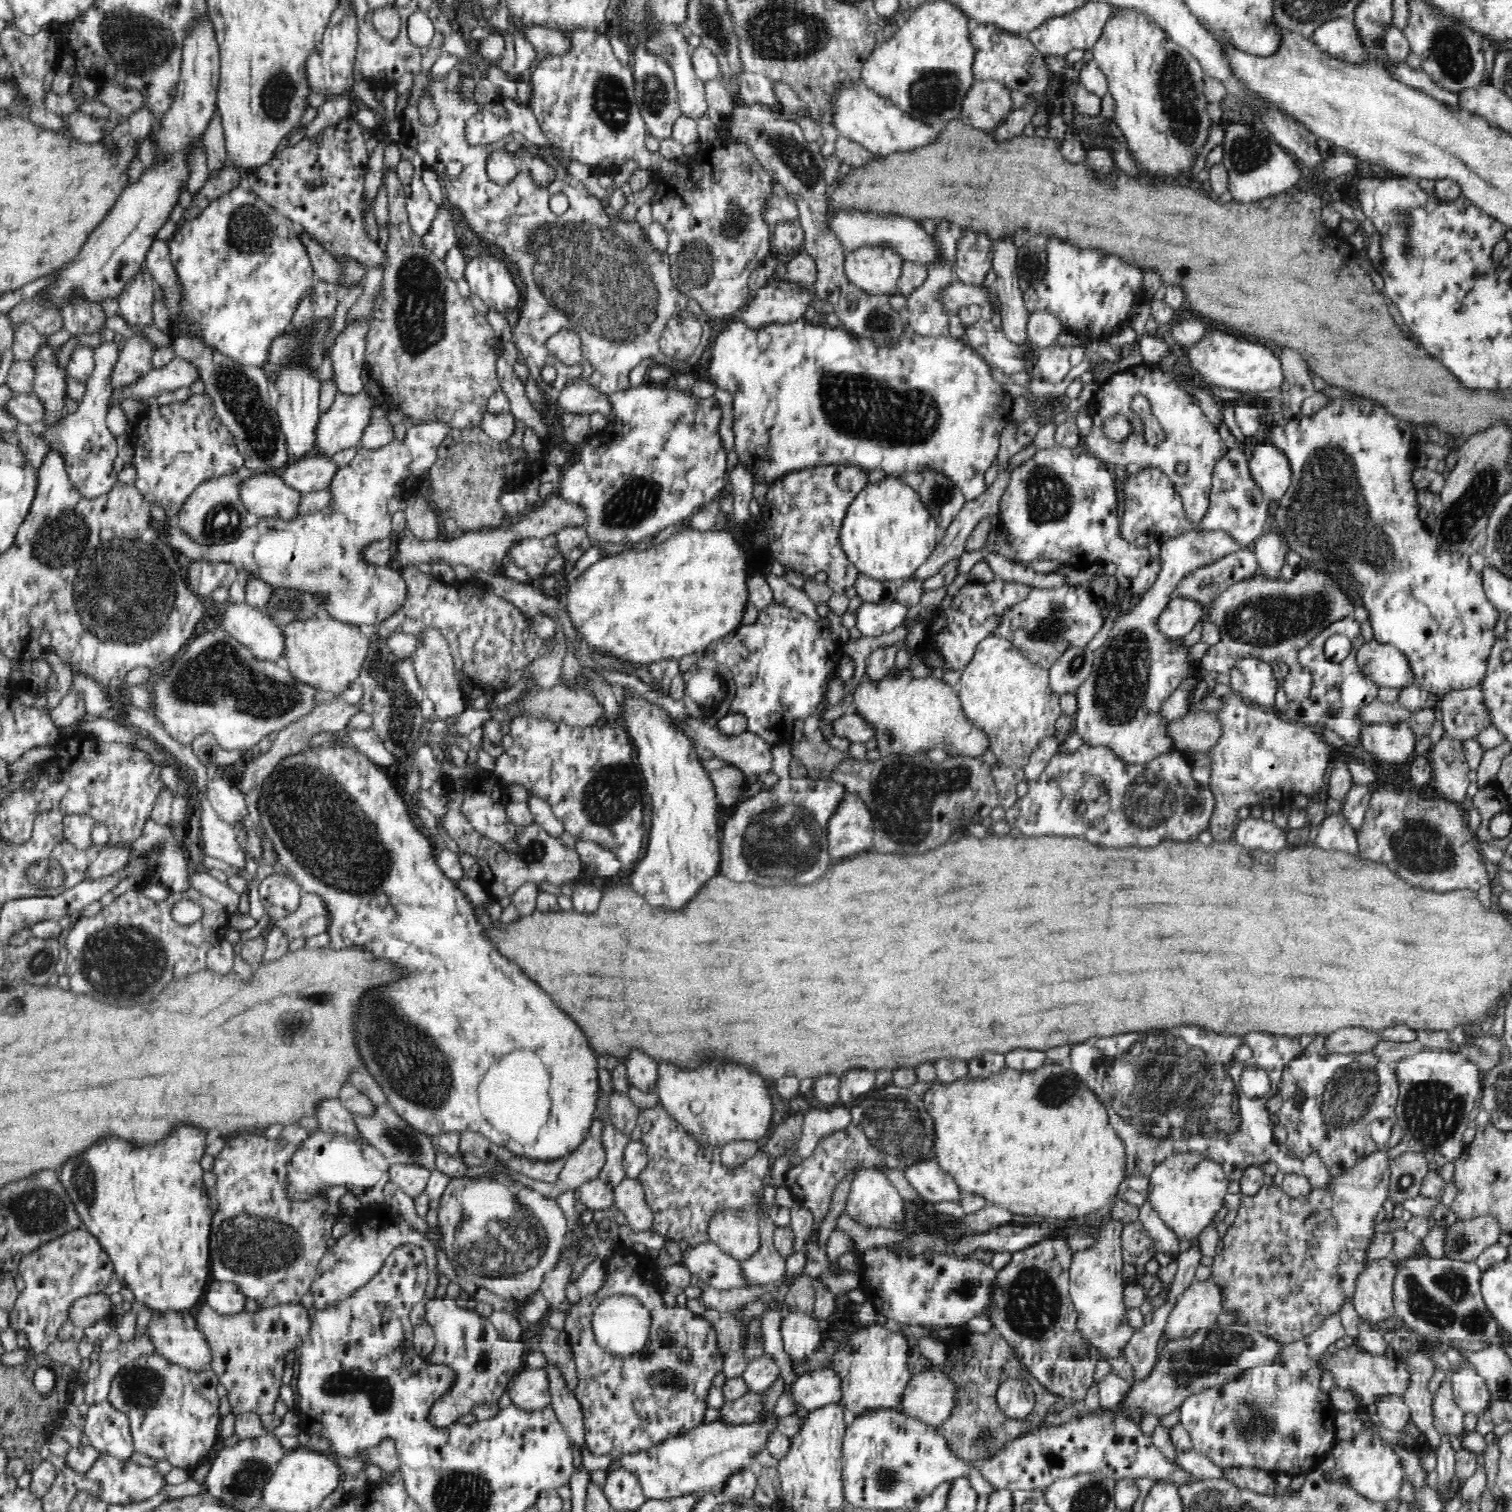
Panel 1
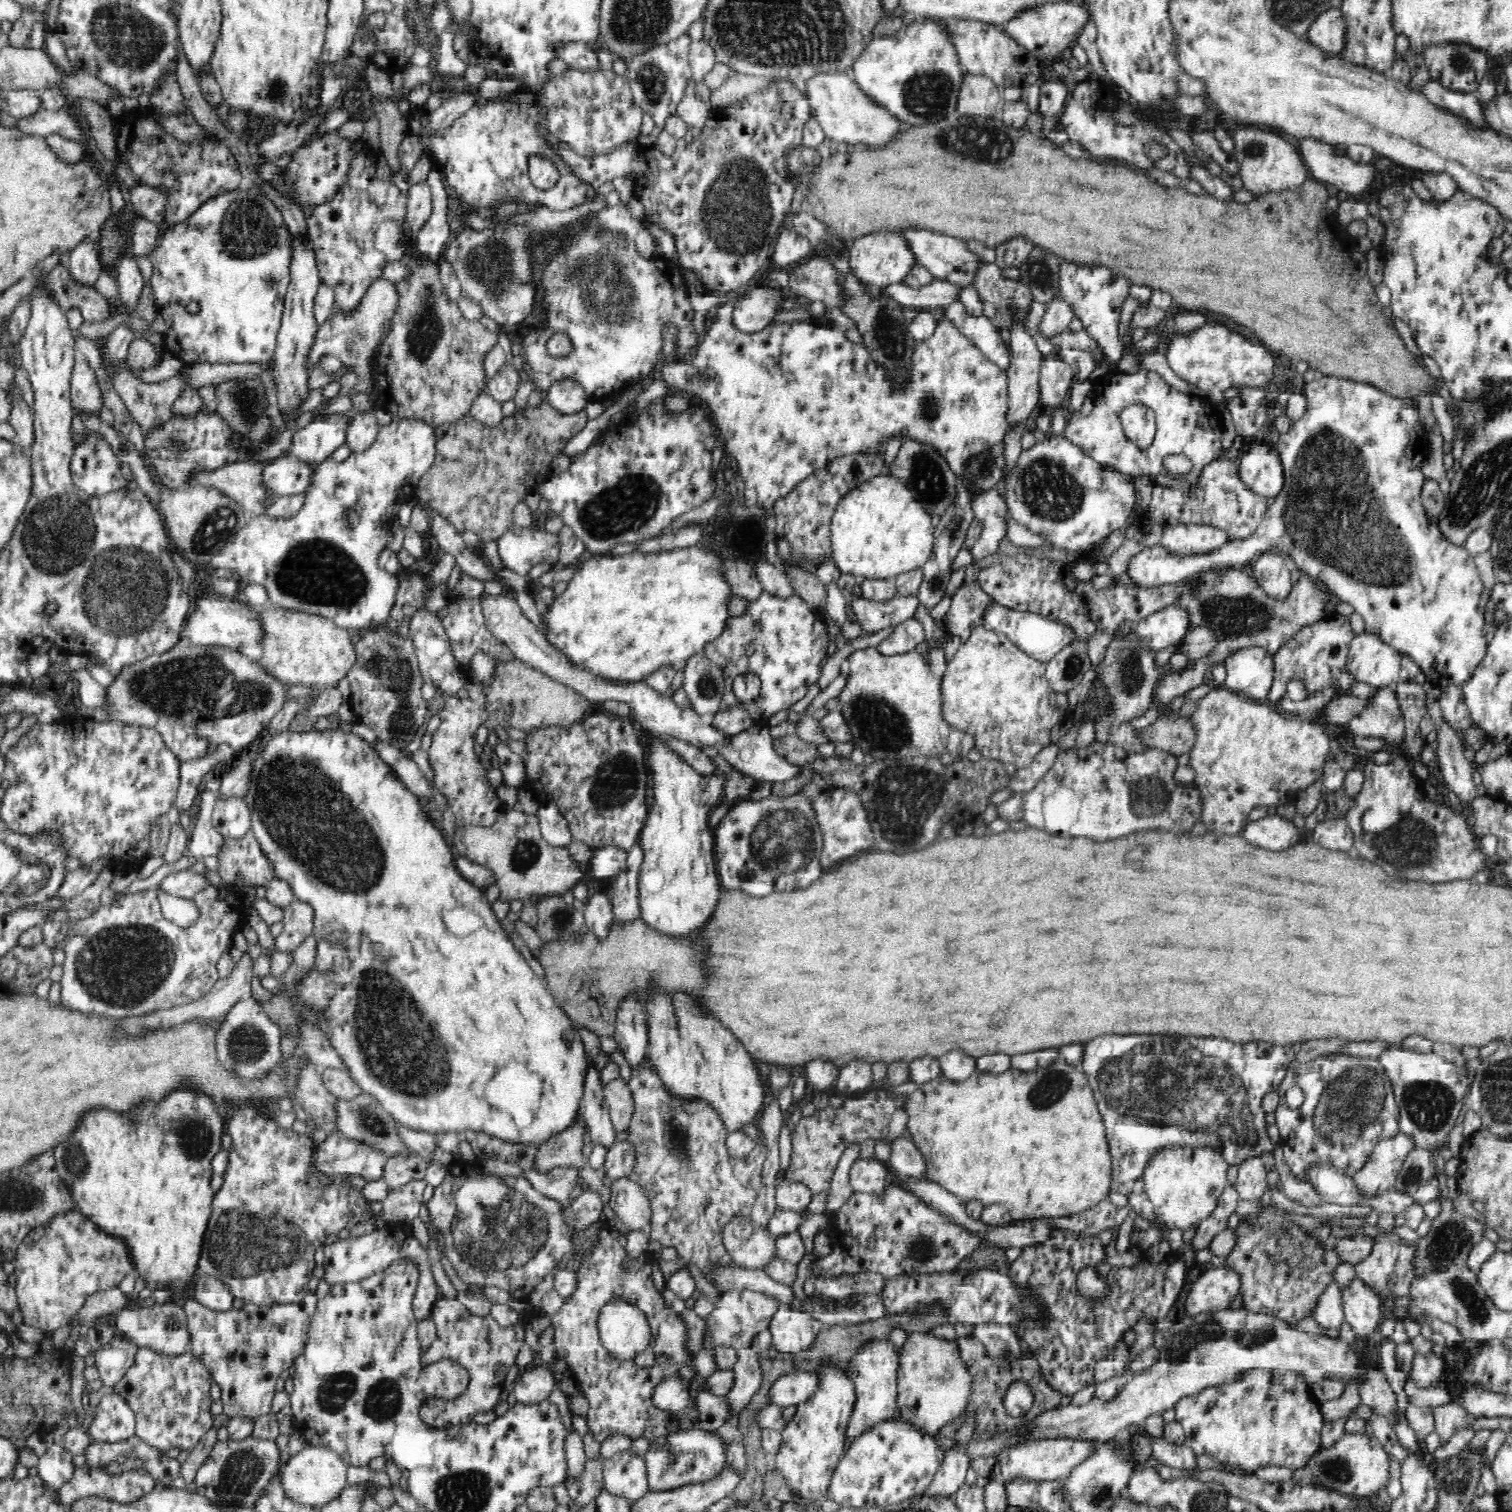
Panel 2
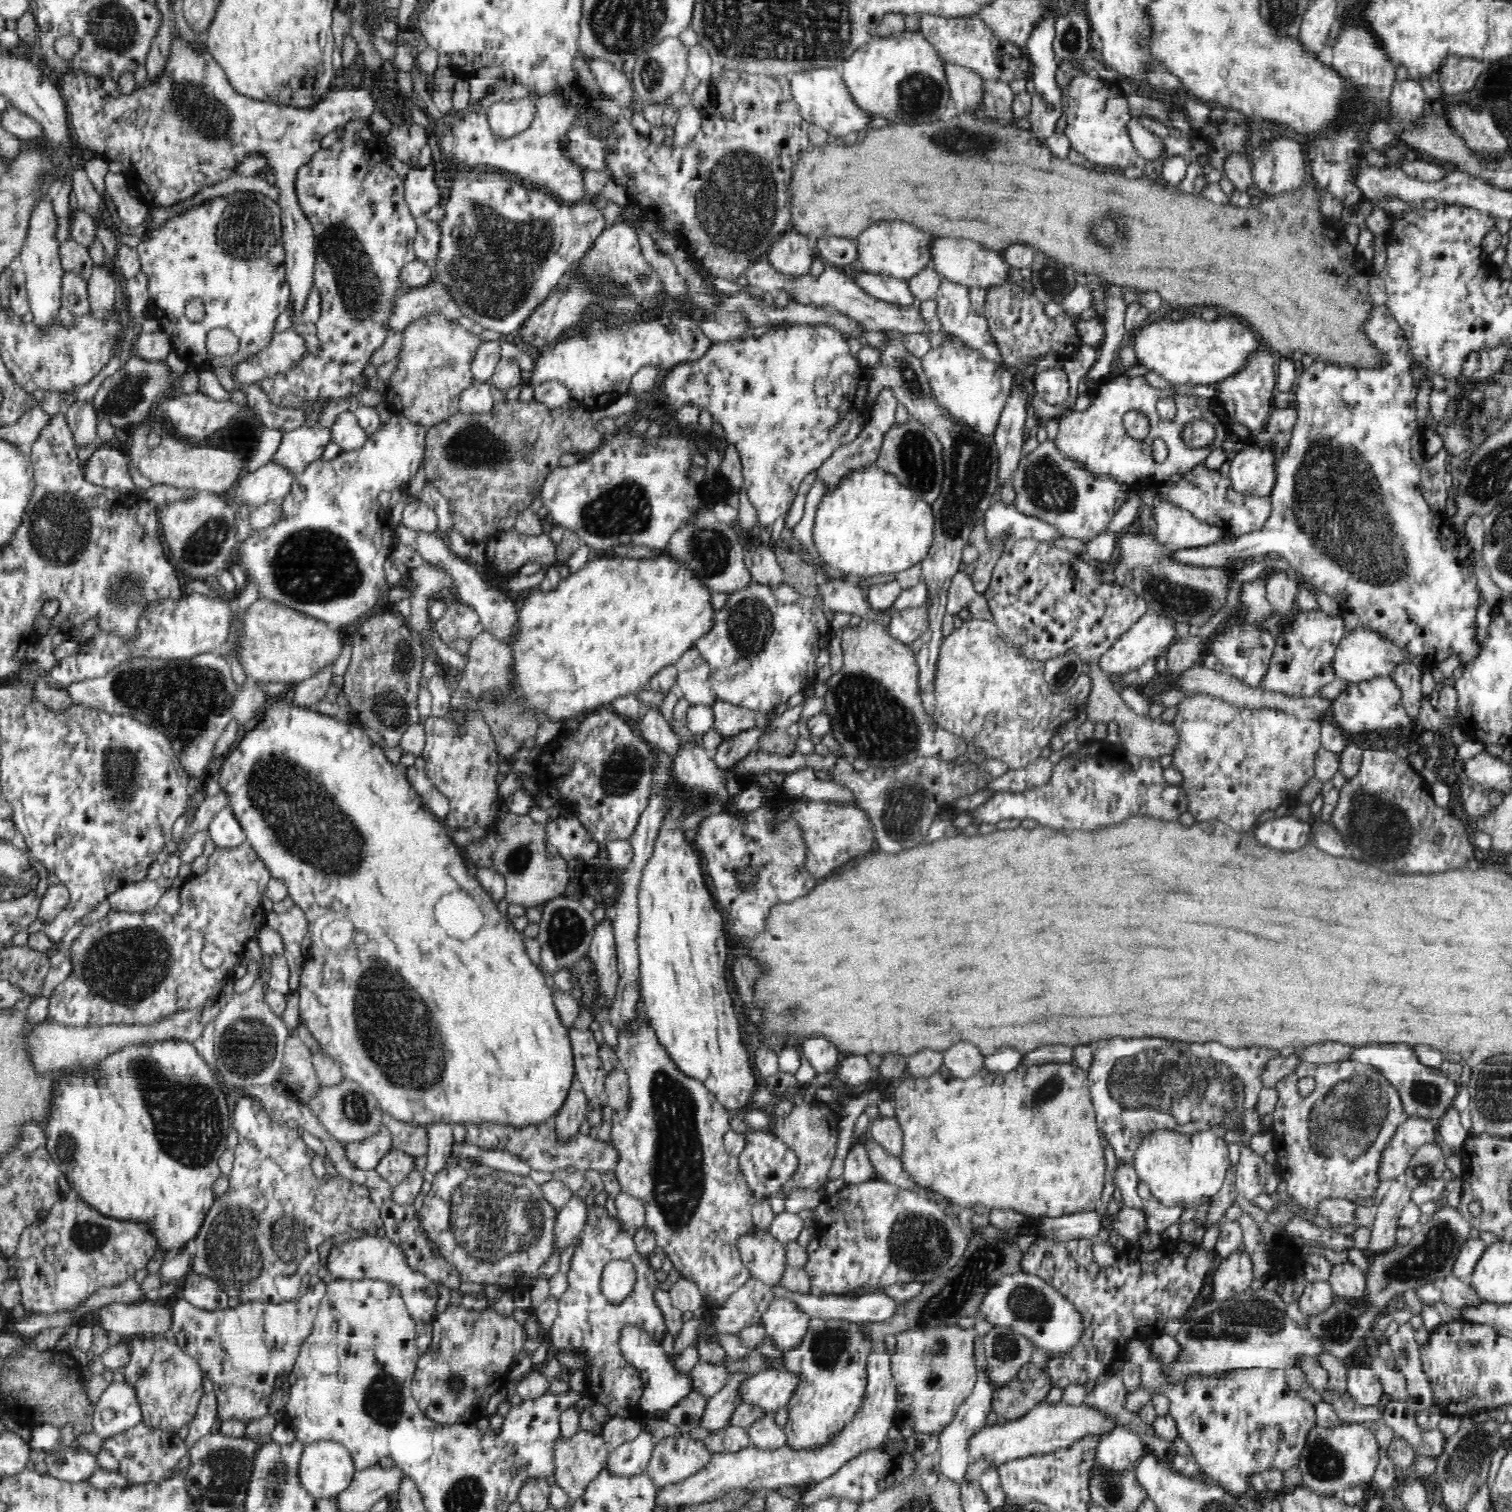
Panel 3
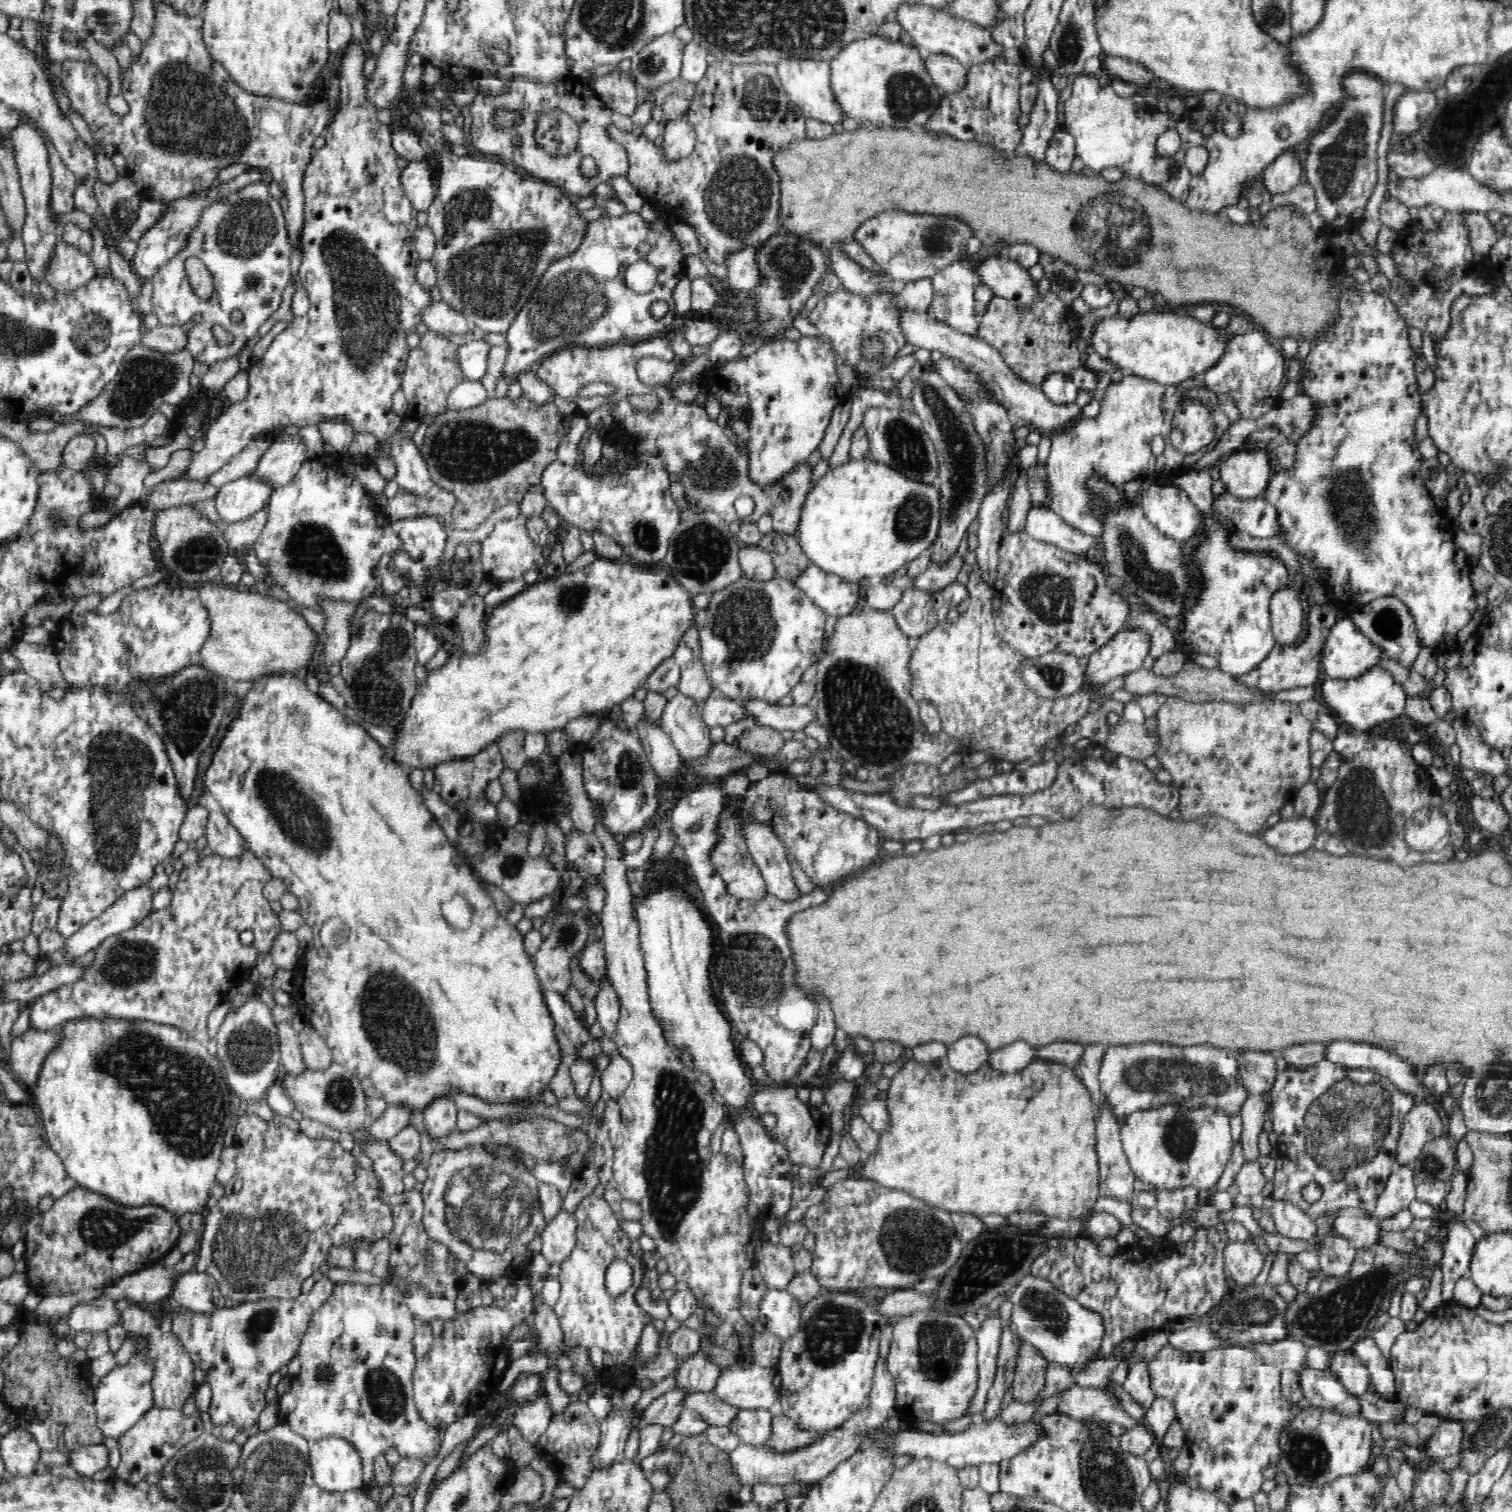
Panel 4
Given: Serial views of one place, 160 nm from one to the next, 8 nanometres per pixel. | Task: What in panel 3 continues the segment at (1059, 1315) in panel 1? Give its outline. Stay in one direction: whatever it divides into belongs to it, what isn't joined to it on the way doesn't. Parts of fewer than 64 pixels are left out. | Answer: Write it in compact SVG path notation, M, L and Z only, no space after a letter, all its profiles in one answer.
M1036 1238L1025 1253L1022 1262L1022 1272L1042 1277L1046 1282L1054 1285L1058 1291L1066 1295L1076 1309L1084 1315L1087 1332L1081 1344L1072 1348L1066 1355L1050 1355L1047 1374L1050 1375L1051 1385L1066 1388L1069 1384L1085 1384L1096 1380L1100 1374L1118 1362L1118 1352L1127 1350L1128 1344L1134 1339L1154 1340L1164 1335L1164 1326L1168 1322L1183 1320L1184 1314L1196 1304L1204 1286L1208 1284L1212 1272L1216 1271L1217 1250L1206 1250L1201 1244L1188 1244L1186 1241L1178 1243L1174 1250L1163 1245L1162 1251L1156 1250L1143 1253L1140 1244L1129 1245L1118 1252L1118 1260L1114 1260L1113 1267L1106 1268L1095 1260L1092 1242L1088 1239L1056 1241Z

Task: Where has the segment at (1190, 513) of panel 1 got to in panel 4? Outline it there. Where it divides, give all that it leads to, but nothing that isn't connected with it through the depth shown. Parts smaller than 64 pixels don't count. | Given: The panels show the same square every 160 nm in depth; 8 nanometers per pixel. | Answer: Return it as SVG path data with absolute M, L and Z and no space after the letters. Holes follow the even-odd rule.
M1125 374L1119 382L1108 385L1102 398L1102 412L1096 418L1082 417L1074 422L1074 426L1064 430L1064 432L1052 436L1051 450L1045 462L1044 472L1046 472L1047 501L1045 507L1054 515L1058 515L1070 528L1079 530L1082 534L1101 534L1101 524L1098 519L1090 515L1089 492L1085 490L1085 478L1090 473L1100 473L1100 477L1106 477L1108 481L1114 481L1118 487L1122 488L1126 482L1141 480L1144 476L1152 474L1156 479L1160 475L1174 476L1174 472L1181 467L1192 464L1193 458L1178 452L1171 443L1169 434L1171 429L1171 418L1182 395L1190 397L1201 397L1202 404L1212 413L1217 431L1215 442L1228 430L1231 420L1222 412L1218 393L1210 390L1207 386L1196 388L1182 388L1178 385L1163 385L1153 383L1145 379L1138 379L1133 375ZM1154 436L1162 436L1165 442L1163 453L1154 454L1150 449L1150 442Z

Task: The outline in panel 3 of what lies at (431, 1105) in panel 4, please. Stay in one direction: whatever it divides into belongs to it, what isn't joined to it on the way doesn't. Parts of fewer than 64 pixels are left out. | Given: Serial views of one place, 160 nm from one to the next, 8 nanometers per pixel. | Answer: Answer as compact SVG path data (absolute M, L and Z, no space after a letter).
M429 1122L423 1126L427 1132L427 1167L434 1174L443 1167L446 1159L455 1151L453 1124L448 1122Z

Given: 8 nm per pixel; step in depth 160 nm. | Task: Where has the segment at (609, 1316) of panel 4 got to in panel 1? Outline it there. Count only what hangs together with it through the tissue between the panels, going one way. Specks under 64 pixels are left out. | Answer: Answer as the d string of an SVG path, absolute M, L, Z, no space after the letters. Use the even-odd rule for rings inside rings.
M616 1244L610 1258L603 1262L604 1277L596 1290L583 1296L577 1303L565 1311L564 1332L566 1341L573 1354L578 1384L574 1390L580 1401L585 1428L584 1441L592 1455L612 1456L614 1460L624 1455L638 1453L645 1448L667 1438L683 1435L691 1428L704 1422L707 1406L707 1394L712 1380L722 1370L723 1353L716 1348L716 1333L704 1318L696 1316L687 1307L667 1307L654 1282L660 1275L658 1265L645 1253L633 1251L631 1247ZM628 1295L636 1297L651 1312L651 1330L646 1352L631 1358L612 1356L595 1342L591 1318L598 1303L607 1296Z

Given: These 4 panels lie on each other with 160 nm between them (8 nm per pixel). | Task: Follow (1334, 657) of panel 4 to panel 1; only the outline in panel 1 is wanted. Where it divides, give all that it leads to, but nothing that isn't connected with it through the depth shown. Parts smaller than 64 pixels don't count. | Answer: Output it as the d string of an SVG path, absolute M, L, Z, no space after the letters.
M1376 639L1364 641L1357 650L1355 663L1359 671L1378 687L1399 688L1416 684L1417 676L1412 671L1409 660L1395 646L1382 644Z

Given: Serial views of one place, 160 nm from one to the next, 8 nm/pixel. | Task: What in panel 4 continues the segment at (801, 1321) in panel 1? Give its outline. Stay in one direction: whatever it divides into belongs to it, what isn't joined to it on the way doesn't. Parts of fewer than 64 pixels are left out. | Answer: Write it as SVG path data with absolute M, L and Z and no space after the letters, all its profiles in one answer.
M766 1289L759 1302L758 1322L765 1331L776 1334L784 1342L798 1331L800 1309L800 1304L787 1289Z

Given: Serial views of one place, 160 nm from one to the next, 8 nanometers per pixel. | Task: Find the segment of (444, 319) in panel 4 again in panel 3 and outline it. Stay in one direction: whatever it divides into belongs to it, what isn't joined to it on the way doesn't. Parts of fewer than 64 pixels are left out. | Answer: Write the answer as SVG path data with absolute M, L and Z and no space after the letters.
M436 280L426 287L409 288L397 301L397 308L390 318L390 330L403 332L414 320L426 316L443 316L447 321L457 321L461 310L450 300L450 293Z

